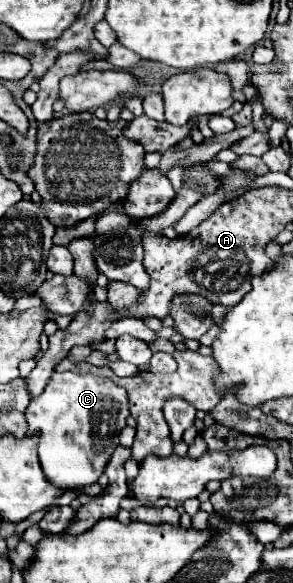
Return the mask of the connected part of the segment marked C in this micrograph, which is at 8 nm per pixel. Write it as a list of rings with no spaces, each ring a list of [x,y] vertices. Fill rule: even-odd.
[[[53,372],[43,394],[33,398],[25,410],[27,436],[33,432],[39,434],[39,462],[49,484],[65,492],[81,490],[85,486],[95,484],[101,478],[113,450],[119,446],[119,432],[123,430],[127,416],[129,416],[127,392],[115,386],[111,380],[95,376],[95,374]]]

